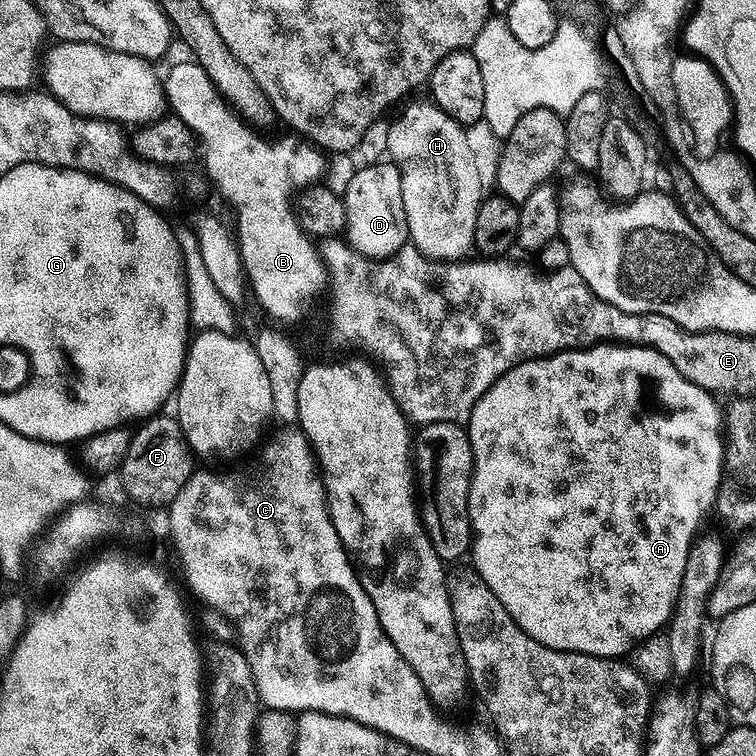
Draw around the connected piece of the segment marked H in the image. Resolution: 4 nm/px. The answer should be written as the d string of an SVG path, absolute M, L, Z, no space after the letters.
M431 102L425 104L414 104L404 112L401 120L396 120L388 128L388 152L391 163L396 165L400 172L400 181L402 182L402 206L406 210L406 222L408 223L408 240L418 249L418 251L430 260L442 260L445 262L460 262L471 253L474 248L474 222L478 218L478 206L486 189L480 181L480 168L476 165L476 156L472 153L472 144L468 141L465 125L459 124L454 118L450 118L443 110L437 108Z

